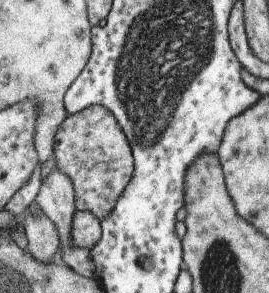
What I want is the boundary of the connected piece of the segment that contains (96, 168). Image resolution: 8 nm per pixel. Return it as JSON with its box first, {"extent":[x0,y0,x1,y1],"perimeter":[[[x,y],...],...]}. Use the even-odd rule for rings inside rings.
{"extent":[53,105,135,222],"perimeter":[[[95,105],[94,107],[85,108],[79,113],[68,114],[56,133],[53,155],[56,157],[55,167],[64,171],[64,174],[67,174],[72,179],[75,210],[88,211],[100,222],[107,219],[125,188],[131,183],[135,171],[131,144],[112,112],[103,106]]]}

